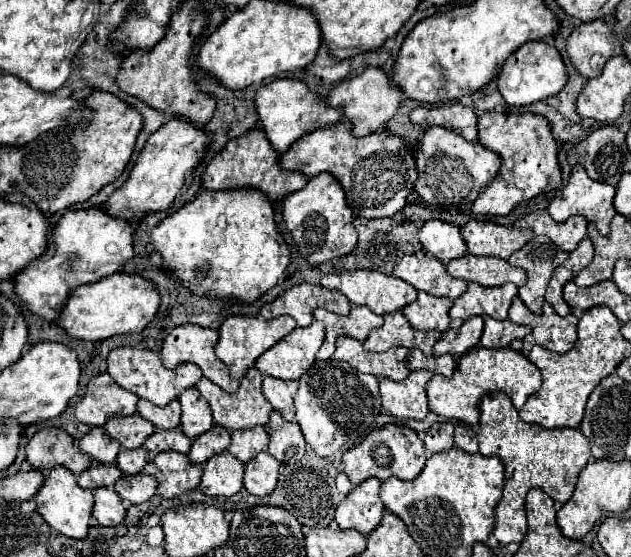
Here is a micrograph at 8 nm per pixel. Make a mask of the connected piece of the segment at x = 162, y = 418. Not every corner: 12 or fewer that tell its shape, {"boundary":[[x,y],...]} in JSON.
{"boundary":[[141,400],[137,412],[157,430],[181,426],[179,400],[165,408]]}

